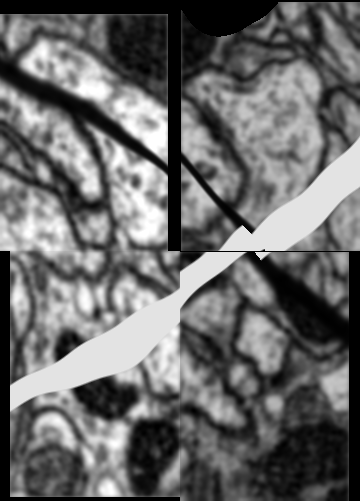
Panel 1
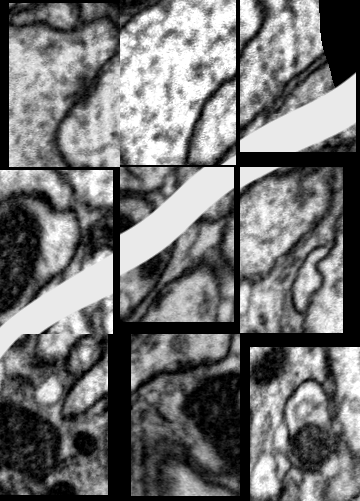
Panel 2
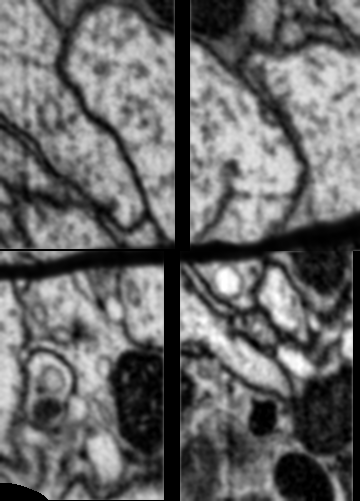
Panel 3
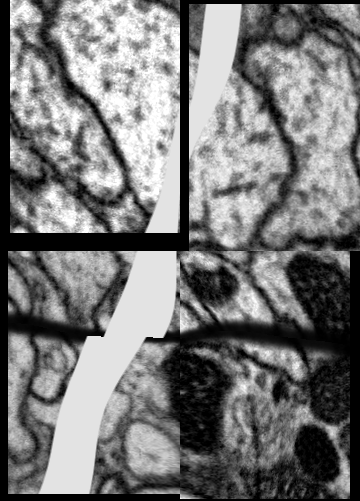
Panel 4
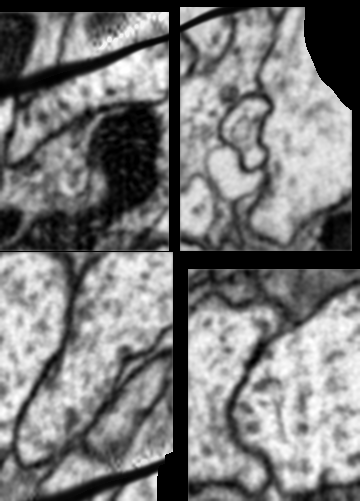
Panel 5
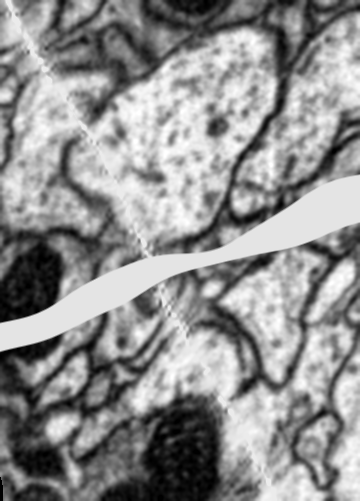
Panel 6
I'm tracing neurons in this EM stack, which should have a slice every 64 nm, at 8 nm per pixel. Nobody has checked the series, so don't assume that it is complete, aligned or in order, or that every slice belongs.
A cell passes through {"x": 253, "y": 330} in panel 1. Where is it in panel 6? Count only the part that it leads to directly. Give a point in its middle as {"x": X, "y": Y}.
{"x": 69, "y": 383}

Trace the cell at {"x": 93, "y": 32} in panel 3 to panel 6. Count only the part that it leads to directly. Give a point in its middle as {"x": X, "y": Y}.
{"x": 162, "y": 156}

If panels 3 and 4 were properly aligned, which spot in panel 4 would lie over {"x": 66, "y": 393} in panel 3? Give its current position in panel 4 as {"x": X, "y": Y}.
{"x": 67, "y": 368}

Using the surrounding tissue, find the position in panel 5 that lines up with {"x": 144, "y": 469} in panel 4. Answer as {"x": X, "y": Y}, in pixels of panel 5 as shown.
{"x": 194, "y": 222}

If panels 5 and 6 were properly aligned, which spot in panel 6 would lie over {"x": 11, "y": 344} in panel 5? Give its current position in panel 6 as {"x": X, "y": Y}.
{"x": 230, "y": 103}

